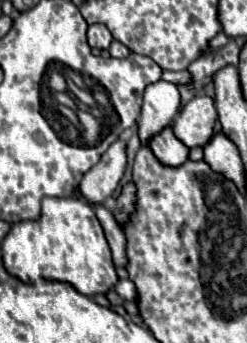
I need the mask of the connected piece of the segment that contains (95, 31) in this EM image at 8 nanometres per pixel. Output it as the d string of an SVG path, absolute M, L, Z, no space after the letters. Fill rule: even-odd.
M95 23L95 25L89 25L89 29L87 29L87 41L89 41L91 47L109 49L113 37L111 37L111 31L105 25Z

